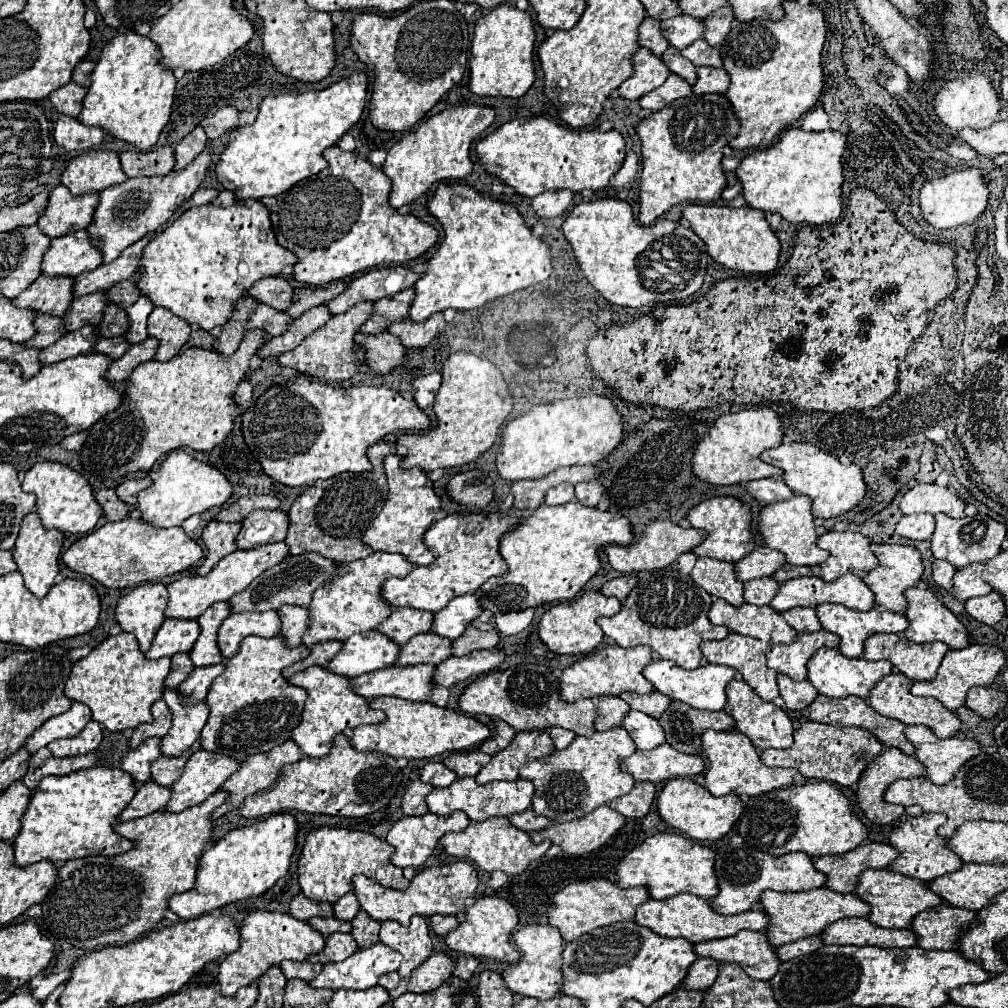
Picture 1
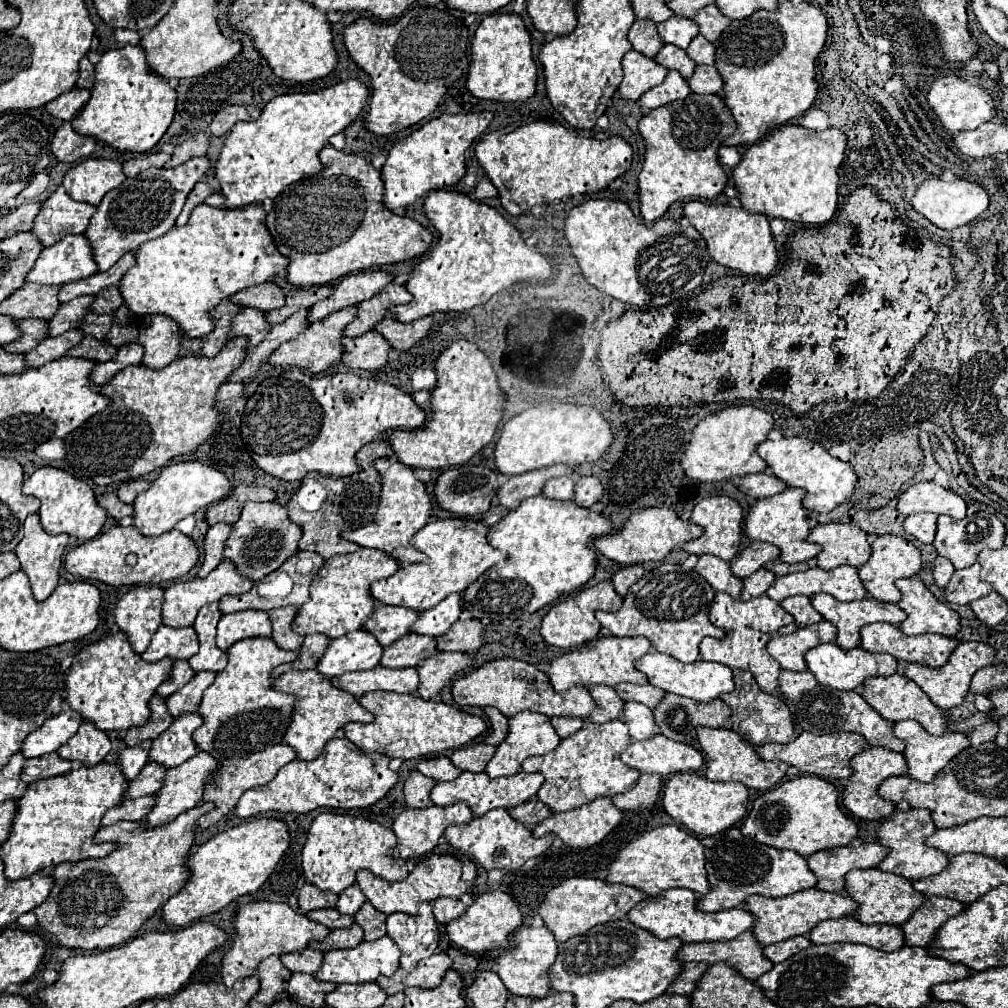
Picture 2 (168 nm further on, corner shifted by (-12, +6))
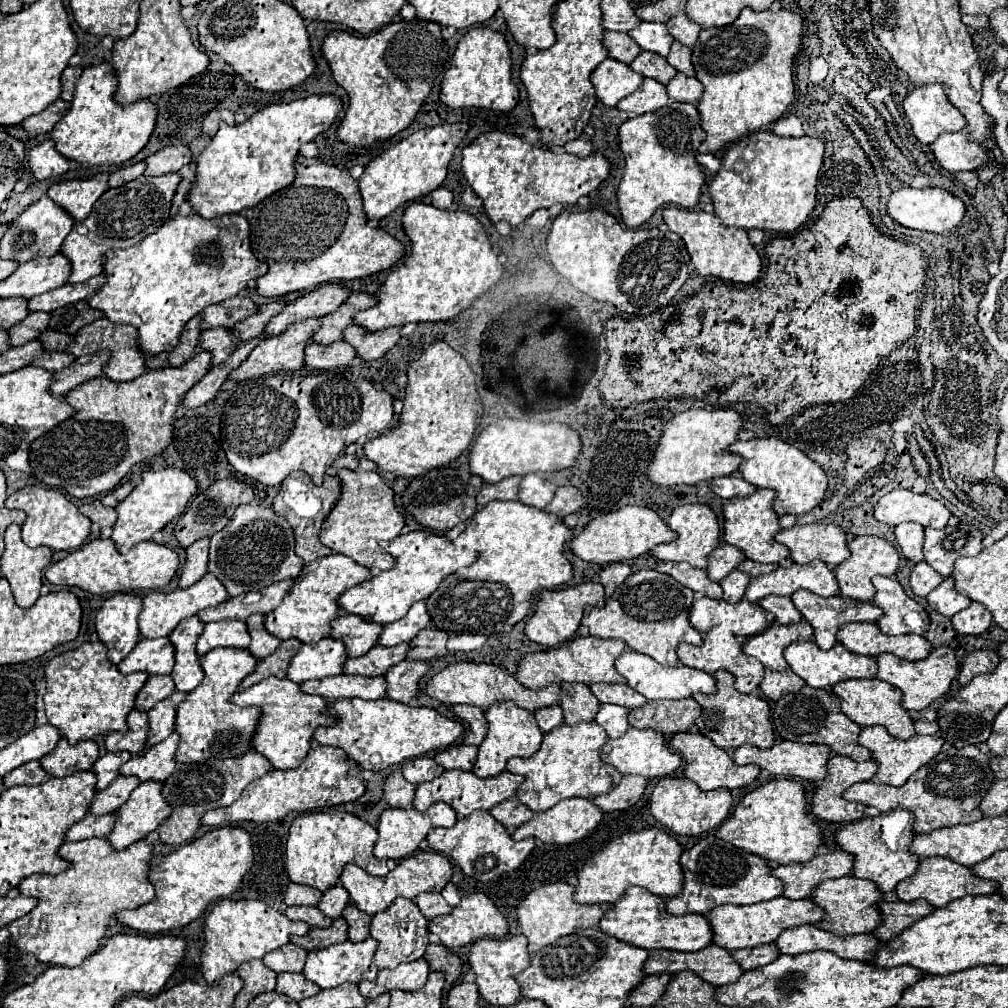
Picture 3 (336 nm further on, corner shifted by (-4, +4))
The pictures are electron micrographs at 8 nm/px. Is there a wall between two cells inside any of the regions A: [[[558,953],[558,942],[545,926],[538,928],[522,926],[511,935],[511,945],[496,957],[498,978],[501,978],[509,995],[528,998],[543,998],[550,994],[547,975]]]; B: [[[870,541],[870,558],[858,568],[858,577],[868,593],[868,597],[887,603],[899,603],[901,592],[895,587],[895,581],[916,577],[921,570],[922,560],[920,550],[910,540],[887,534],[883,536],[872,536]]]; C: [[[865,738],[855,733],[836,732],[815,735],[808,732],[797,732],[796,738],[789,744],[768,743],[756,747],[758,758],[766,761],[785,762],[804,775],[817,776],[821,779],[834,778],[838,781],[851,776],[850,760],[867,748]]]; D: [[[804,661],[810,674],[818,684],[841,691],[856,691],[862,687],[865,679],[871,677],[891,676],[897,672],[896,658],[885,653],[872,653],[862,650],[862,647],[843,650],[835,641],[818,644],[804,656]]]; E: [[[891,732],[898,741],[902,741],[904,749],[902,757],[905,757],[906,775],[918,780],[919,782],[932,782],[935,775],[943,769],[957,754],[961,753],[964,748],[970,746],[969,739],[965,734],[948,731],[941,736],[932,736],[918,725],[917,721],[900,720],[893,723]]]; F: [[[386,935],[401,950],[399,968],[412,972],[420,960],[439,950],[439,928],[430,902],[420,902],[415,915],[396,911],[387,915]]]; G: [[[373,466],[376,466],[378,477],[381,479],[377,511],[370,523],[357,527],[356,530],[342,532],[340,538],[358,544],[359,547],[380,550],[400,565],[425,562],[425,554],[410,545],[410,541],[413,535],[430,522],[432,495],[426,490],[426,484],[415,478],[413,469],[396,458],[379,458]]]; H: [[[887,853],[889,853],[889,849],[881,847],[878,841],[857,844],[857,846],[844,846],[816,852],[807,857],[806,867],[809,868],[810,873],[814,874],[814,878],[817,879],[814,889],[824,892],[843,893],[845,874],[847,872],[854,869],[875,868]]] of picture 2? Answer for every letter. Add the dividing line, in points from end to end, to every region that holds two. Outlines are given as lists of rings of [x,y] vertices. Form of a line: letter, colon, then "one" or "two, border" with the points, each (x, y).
A: one
B: one
C: one
D: one
E: one
F: one
G: one
H: one

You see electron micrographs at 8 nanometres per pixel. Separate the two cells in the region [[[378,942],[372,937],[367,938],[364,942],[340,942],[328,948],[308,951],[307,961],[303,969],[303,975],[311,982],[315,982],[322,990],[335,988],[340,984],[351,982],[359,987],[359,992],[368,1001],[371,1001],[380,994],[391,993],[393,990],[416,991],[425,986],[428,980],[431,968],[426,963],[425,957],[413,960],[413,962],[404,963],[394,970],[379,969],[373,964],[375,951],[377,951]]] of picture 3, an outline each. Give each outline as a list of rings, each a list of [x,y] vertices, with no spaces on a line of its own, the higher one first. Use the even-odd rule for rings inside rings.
[[[372,937],[367,938],[364,942],[340,942],[328,948],[308,951],[307,961],[303,969],[303,975],[311,982],[315,982],[322,990],[335,988],[340,984],[351,982],[358,985],[361,982],[377,980],[379,967],[373,964],[375,951],[377,951],[378,942]]]
[[[425,957],[401,964],[394,970],[380,969],[377,980],[358,984],[359,992],[366,1000],[371,1001],[380,994],[391,993],[393,990],[416,991],[425,986],[431,971]]]

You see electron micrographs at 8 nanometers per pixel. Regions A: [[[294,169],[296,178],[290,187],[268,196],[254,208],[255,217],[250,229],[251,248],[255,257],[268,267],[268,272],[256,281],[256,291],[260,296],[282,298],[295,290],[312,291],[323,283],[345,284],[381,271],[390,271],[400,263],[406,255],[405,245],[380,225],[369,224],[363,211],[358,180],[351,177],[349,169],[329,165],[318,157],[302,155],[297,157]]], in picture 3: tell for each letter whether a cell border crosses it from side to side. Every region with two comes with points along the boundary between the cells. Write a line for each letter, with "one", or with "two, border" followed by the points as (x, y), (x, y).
A: one

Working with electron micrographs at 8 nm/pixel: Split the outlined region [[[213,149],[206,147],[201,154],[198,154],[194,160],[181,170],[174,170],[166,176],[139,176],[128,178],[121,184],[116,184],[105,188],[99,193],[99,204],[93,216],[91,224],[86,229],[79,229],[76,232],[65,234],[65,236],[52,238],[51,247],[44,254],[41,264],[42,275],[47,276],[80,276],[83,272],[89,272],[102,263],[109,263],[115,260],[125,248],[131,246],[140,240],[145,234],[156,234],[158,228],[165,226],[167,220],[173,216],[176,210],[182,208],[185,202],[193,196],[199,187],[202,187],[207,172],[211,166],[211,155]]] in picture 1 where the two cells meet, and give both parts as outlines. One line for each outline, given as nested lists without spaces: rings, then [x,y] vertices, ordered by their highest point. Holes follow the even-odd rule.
[[[206,147],[201,154],[181,170],[174,170],[166,176],[139,176],[128,178],[121,184],[105,188],[99,193],[99,204],[91,224],[86,228],[92,239],[98,241],[102,250],[102,263],[115,260],[125,248],[140,240],[145,234],[156,234],[158,228],[165,226],[176,210],[202,187],[211,166],[213,149]]]
[[[86,229],[65,234],[65,236],[52,238],[51,247],[44,254],[41,264],[42,275],[47,276],[80,276],[83,272],[89,272],[102,264],[102,250],[98,241],[92,239],[92,233]]]

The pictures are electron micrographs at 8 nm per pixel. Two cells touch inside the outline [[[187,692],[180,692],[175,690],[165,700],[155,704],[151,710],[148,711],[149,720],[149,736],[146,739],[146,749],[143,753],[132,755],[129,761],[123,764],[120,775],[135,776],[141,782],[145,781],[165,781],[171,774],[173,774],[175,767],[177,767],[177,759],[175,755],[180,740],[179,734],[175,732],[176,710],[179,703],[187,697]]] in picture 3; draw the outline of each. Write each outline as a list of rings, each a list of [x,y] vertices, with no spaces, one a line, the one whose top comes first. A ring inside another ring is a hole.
[[[176,689],[168,698],[161,700],[160,703],[155,704],[148,711],[150,732],[146,739],[146,747],[161,743],[161,740],[167,738],[169,734],[175,731],[177,706],[185,700],[187,694],[187,692],[180,692]]]
[[[173,731],[167,738],[152,747],[146,747],[143,753],[132,755],[123,764],[120,775],[135,776],[141,782],[165,781],[177,767],[175,755],[180,736]]]

